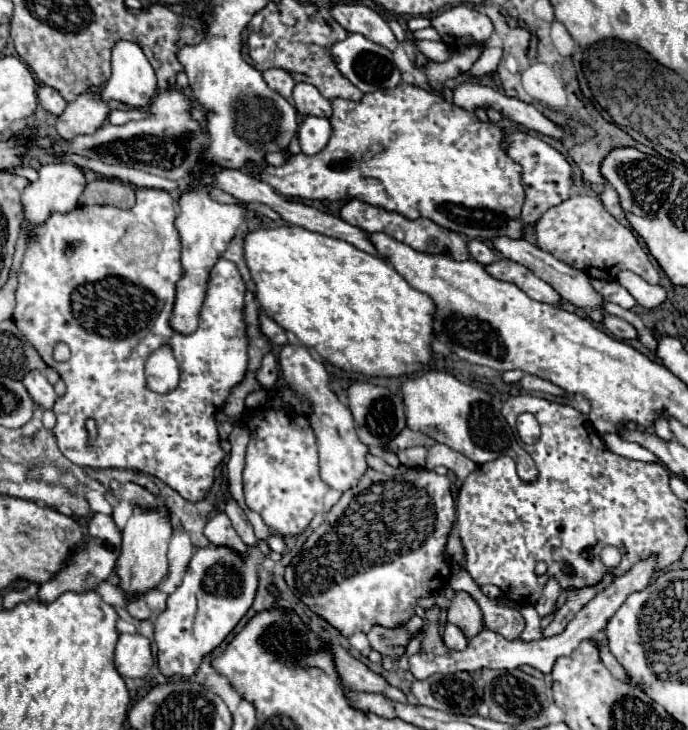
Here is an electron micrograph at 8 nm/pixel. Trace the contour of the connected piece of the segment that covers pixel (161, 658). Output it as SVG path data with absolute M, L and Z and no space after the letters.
M260 541L256 549L250 549L246 559L240 559L240 555L228 547L196 549L182 585L168 597L166 609L154 619L158 667L162 675L192 677L198 671L202 659L212 653L240 623L240 619L252 607L258 587L258 565L268 555L268 551L270 549L264 541Z

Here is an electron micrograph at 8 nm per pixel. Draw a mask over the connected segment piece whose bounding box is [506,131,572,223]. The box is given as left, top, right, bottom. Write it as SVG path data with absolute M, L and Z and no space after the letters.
M510 133L508 135L508 155L522 165L522 183L526 189L526 201L522 207L522 219L526 223L536 223L550 207L560 205L570 197L570 185L572 185L572 167L566 161L566 157L550 147L548 143L540 141L538 137L532 137L528 133Z

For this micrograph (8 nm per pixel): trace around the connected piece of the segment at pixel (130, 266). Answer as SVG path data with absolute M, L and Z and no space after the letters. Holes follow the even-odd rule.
M136 189L136 199L138 201L132 209L118 209L108 205L76 207L68 213L52 213L44 223L36 225L26 243L12 319L22 335L36 347L44 363L56 369L66 383L66 393L56 399L52 411L56 415L54 435L58 439L58 447L72 463L82 467L120 467L142 471L158 477L160 481L176 489L184 499L202 501L214 485L216 467L226 457L220 445L214 413L224 407L232 387L236 387L244 379L247 371L248 350L244 350L246 337L242 307L246 285L252 291L254 287L244 259L244 237L250 231L260 229L262 219L248 219L248 229L242 235L236 235L224 255L216 261L210 271L206 299L200 311L200 326L194 335L182 335L176 333L170 325L176 283L184 277L180 275L184 273L180 263L180 237L174 229L176 203L164 189ZM58 341L68 343L72 351L66 363L56 363L50 357L50 349ZM162 345L170 345L180 365L180 385L170 393L152 391L144 375L144 363L148 355ZM88 417L94 417L98 423L98 437L94 441L88 441L84 429L84 421Z

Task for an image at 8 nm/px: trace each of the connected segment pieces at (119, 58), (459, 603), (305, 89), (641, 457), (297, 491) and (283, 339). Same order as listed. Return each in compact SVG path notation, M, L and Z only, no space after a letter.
M118 41L112 49L112 77L100 89L100 99L122 101L130 107L148 107L156 95L156 75L136 43Z
M458 591L448 607L448 623L460 627L468 639L476 637L484 629L484 619L478 603L464 591Z
M296 83L294 87L294 107L302 115L314 115L314 117L332 117L332 105L326 97L320 95L320 91L310 83Z
M617 433L607 434L603 439L612 452L622 457L650 463L658 461L652 452L636 443L622 440Z
M274 409L252 413L246 425L250 429L244 465L246 505L264 517L264 523L278 535L298 535L316 513L324 511L324 495L330 491L320 479L314 431L304 415L284 415Z
M260 309L260 329L262 329L262 333L264 333L270 341L274 341L276 345L286 345L286 343L288 343L286 331L284 331L274 319L270 319L268 315L264 315L262 309Z

